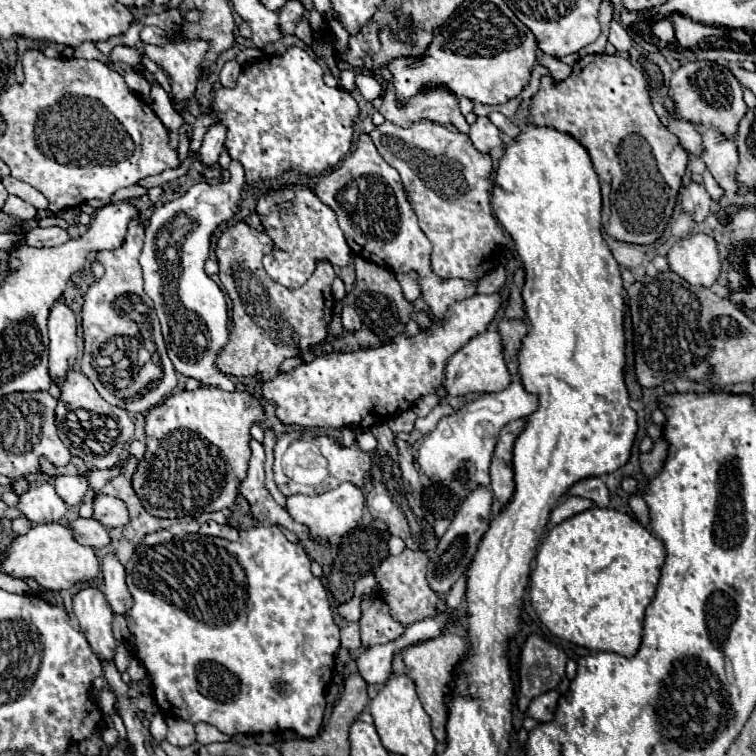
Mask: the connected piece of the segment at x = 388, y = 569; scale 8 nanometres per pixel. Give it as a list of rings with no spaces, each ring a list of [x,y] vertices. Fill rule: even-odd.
[[[404,548],[402,554],[398,556],[388,556],[380,568],[374,572],[380,590],[382,590],[382,598],[388,602],[392,616],[396,620],[400,620],[404,626],[410,626],[422,618],[434,618],[434,614],[438,614],[436,606],[438,606],[438,596],[436,592],[430,590],[428,582],[426,582],[426,564],[428,564],[428,556],[422,550],[410,550]]]

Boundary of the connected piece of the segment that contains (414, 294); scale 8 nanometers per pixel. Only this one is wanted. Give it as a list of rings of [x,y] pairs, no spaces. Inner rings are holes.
[[[406,272],[406,274],[394,274],[398,278],[398,284],[402,288],[402,294],[408,302],[414,302],[422,296],[422,288],[418,286],[418,274],[412,272]]]

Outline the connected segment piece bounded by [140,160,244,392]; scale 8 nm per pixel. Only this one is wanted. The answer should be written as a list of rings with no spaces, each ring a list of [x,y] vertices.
[[[230,160],[228,174],[230,178],[226,182],[194,184],[180,198],[174,198],[154,210],[146,226],[140,266],[144,274],[144,292],[154,302],[174,368],[206,386],[210,384],[226,392],[234,392],[236,384],[214,364],[216,352],[228,342],[226,298],[218,284],[204,272],[214,228],[226,224],[240,206],[240,188],[244,184],[242,164]]]

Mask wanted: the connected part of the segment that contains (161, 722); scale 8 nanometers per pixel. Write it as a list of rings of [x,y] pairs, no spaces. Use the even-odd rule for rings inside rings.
[[[160,712],[154,714],[154,718],[150,722],[150,734],[152,734],[156,744],[160,744],[166,738],[166,720],[164,720],[164,716]]]

